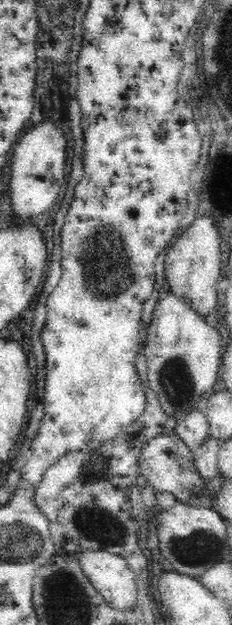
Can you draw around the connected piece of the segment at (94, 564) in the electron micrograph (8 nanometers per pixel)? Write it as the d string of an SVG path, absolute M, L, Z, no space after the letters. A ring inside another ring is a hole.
M84 549L78 553L82 572L94 587L116 608L129 608L135 604L136 586L126 561L100 549Z

